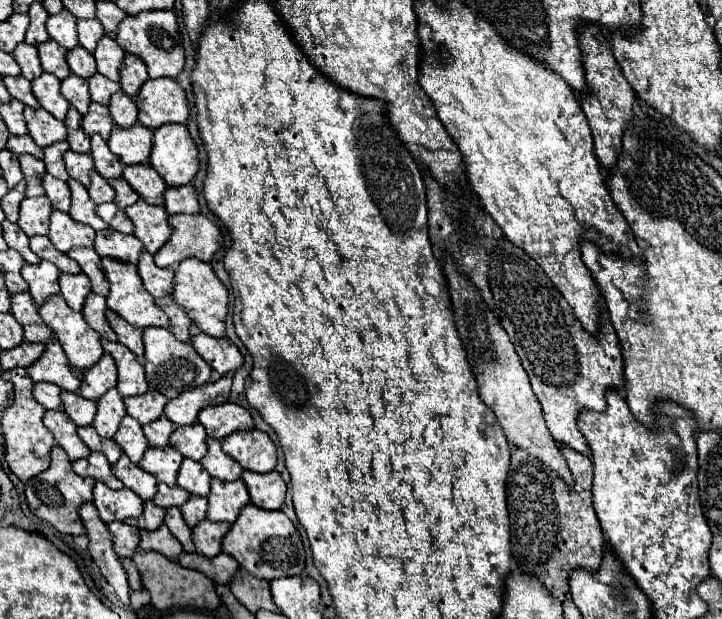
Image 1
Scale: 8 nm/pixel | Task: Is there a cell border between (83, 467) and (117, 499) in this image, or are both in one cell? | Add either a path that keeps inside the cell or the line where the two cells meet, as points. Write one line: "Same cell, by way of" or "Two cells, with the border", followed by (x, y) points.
Two cells, with the border (97, 481), (104, 482), (104, 484), (108, 488), (113, 488), (114, 490), (121, 490), (124, 487)

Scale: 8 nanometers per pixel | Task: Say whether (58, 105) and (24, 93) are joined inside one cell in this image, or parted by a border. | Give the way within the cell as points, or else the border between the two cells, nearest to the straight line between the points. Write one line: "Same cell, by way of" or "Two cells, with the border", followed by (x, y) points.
Two cells, with the border (31, 81), (32, 90), (34, 91), (34, 94), (36, 95), (38, 102), (40, 103), (40, 107)

